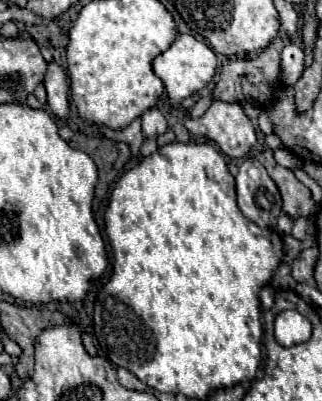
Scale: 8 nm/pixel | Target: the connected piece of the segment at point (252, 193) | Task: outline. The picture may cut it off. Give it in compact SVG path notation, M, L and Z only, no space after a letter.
M247 157L239 165L235 177L237 183L237 205L241 213L263 229L273 229L281 213L281 195L275 181L267 175L265 167Z

